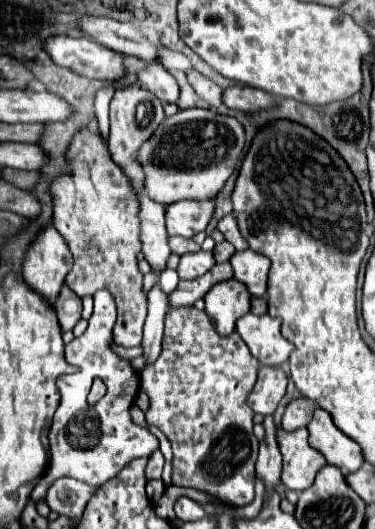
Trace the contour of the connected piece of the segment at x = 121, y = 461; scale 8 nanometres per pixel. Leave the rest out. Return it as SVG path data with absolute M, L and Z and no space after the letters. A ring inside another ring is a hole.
M97 291L93 295L95 309L89 319L89 327L81 337L75 337L69 345L65 345L65 359L79 367L77 373L61 375L56 385L61 393L61 405L53 417L53 425L49 431L49 465L41 479L37 481L31 499L39 501L45 497L51 483L59 477L75 477L85 481L91 487L101 487L107 479L113 479L129 461L137 457L149 457L159 441L147 429L141 429L131 421L129 409L133 405L133 397L139 389L139 375L133 371L129 361L117 357L109 349L111 329L115 325L115 301L109 291ZM95 378L107 385L107 395L99 399L93 407L87 405L87 395Z

